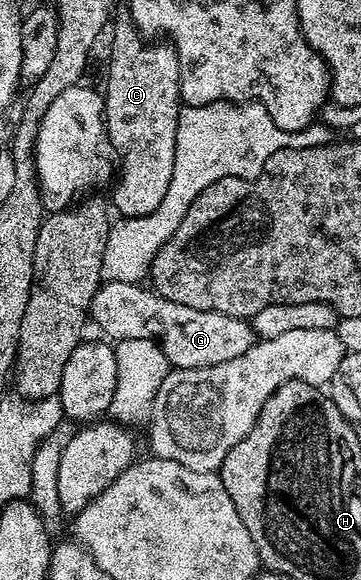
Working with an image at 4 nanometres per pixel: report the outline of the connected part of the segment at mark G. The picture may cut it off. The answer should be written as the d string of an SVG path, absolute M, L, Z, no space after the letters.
M101 281L88 312L91 325L96 325L105 339L117 343L139 338L158 340L169 367L178 370L226 364L226 360L242 356L254 341L251 321L174 304L144 284Z

